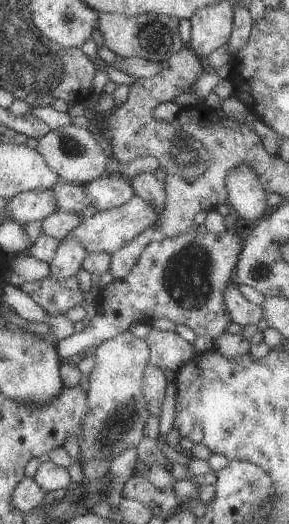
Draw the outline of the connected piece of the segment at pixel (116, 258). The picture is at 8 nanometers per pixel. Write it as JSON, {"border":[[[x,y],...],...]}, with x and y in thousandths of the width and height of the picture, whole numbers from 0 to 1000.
{"border":[[[526,429],[488,443],[481,450],[471,450],[467,458],[391,481],[384,487],[381,517],[394,534],[426,534],[460,515],[460,508],[474,504],[474,496],[481,496],[498,473],[522,460],[543,456],[543,452],[543,439]]]}

